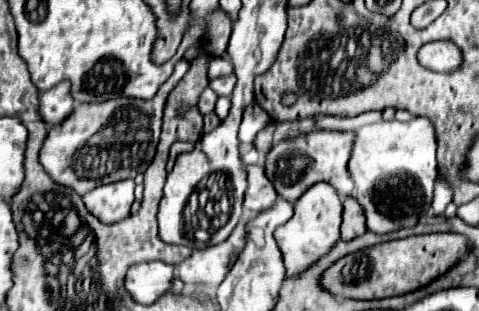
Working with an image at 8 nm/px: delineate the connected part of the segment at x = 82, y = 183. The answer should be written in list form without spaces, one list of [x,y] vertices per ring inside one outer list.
[[[179,61],[173,75],[149,101],[121,97],[95,105],[75,105],[71,115],[61,125],[49,129],[39,151],[39,163],[55,183],[69,187],[79,195],[85,195],[93,187],[133,179],[137,173],[143,173],[155,155],[165,99],[187,71],[189,63]]]

